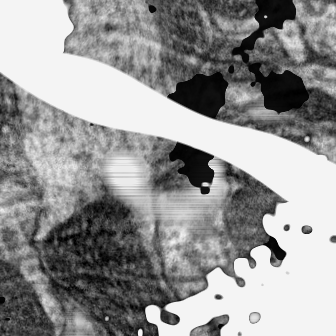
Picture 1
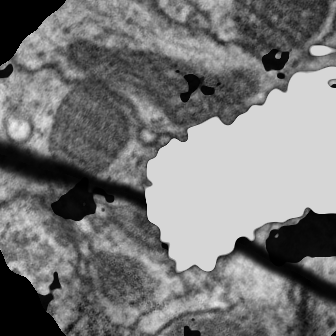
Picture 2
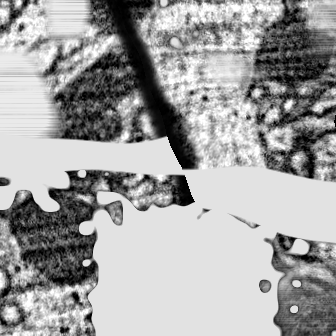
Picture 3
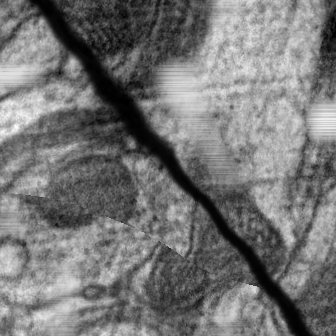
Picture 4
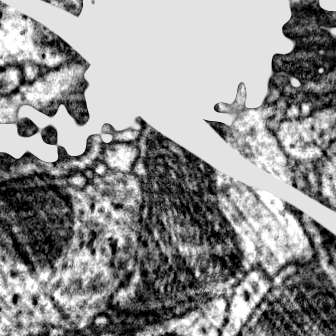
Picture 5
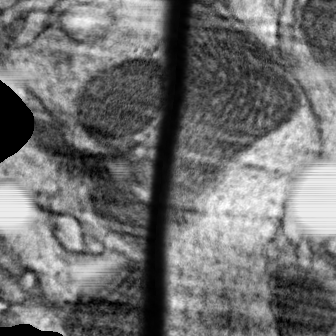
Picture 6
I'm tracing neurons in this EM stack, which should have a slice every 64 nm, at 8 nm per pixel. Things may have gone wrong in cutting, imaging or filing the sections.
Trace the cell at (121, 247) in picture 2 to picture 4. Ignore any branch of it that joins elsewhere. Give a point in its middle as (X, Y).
(226, 311)

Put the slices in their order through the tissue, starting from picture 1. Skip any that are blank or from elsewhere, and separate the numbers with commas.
1, 4, 6, 3, 5, 2

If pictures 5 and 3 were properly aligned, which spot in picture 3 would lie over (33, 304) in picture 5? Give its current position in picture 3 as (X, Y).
(69, 317)

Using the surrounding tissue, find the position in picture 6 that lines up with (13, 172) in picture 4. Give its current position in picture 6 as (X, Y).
(42, 113)

